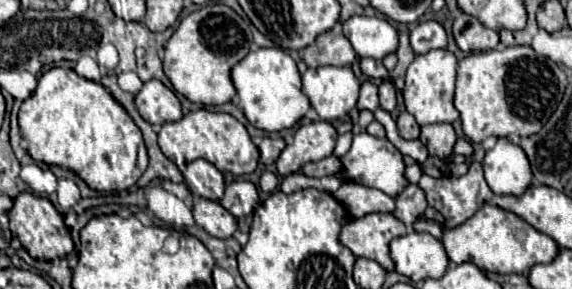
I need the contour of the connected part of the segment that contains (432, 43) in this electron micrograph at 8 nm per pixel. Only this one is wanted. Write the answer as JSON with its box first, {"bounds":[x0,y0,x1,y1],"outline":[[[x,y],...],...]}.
{"bounds":[411,21,447,55],"outline":[[[423,21],[411,29],[411,47],[417,55],[447,47],[447,33],[437,21]]]}

